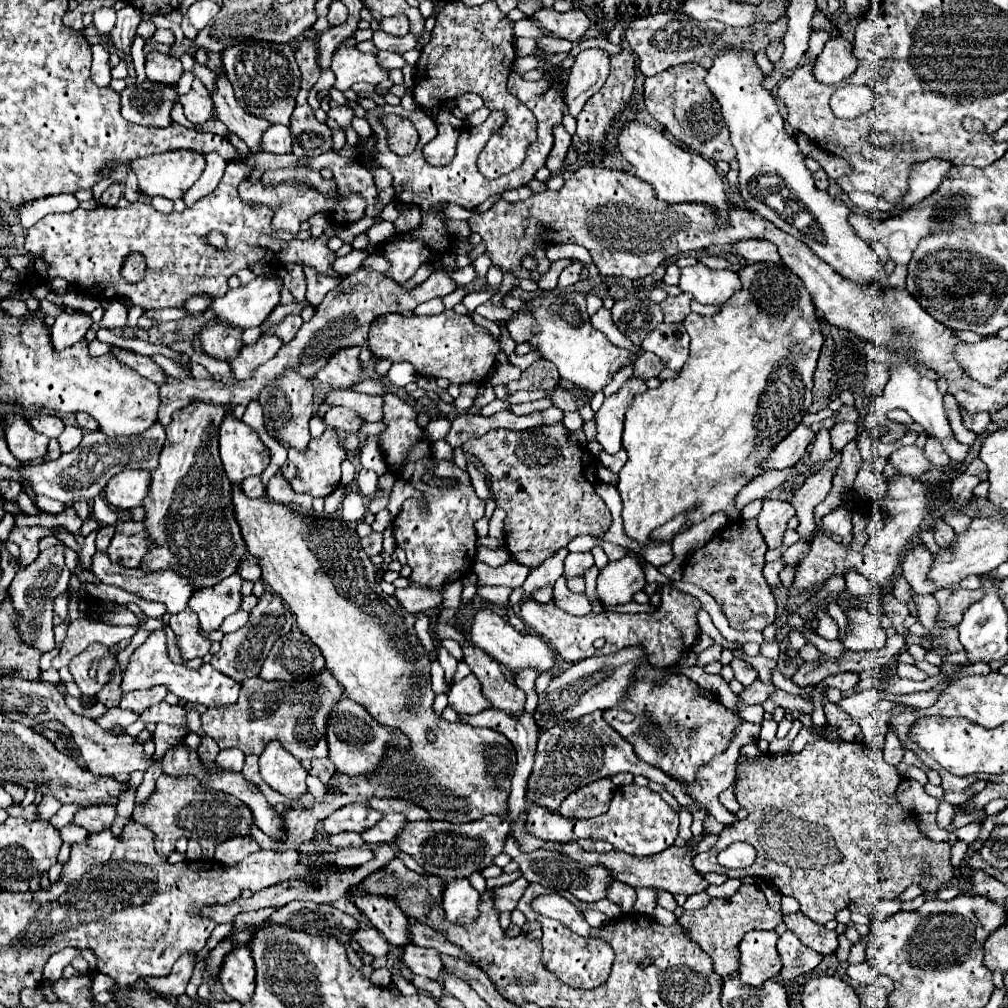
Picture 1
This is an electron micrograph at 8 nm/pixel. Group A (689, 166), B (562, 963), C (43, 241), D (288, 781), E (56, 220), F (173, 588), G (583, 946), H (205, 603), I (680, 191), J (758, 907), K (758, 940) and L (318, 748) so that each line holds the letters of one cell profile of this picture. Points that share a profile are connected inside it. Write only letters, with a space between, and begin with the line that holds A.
A I
B G
C E
D
F
H
J
K
L

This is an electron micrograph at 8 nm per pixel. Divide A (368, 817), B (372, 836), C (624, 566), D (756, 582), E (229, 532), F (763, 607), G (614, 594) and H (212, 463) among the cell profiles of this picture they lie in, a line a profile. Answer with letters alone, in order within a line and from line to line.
A
B
C G
D F
E H

